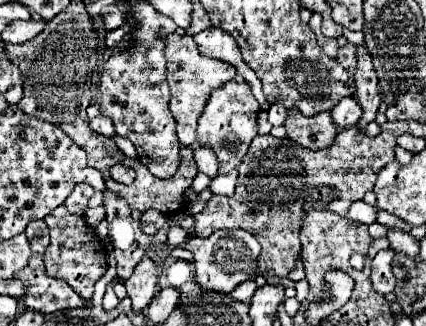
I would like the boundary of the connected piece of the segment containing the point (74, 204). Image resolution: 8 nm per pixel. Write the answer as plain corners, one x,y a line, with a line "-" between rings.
76,184
72,194
66,198
64,206
70,210
70,212
80,212
80,210
86,210
86,204
92,196
94,188
90,184

